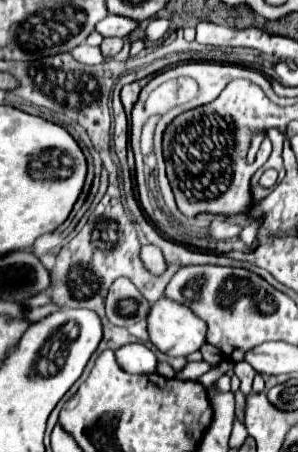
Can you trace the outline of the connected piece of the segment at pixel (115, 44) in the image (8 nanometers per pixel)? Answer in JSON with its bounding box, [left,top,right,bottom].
[100,38,124,58]

